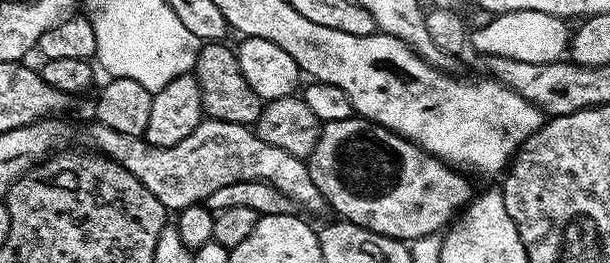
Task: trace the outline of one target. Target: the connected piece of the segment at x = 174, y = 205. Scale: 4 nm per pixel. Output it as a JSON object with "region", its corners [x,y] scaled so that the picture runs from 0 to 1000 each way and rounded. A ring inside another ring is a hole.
{"region":[[[336,452],[326,483],[320,483],[320,498],[313,498],[313,513],[307,513],[307,529],[300,529],[300,544],[287,544],[280,559],[254,559],[236,521],[202,513],[195,498],[182,498],[182,483],[152,468],[146,490],[146,536],[152,548],[148,555],[166,593],[179,597],[215,650],[215,665],[221,665],[221,681],[228,681],[228,696],[234,696],[234,711],[241,711],[241,726],[248,726],[248,741],[254,741],[254,757],[261,757],[261,772],[267,772],[277,802],[295,802],[334,772],[351,726],[359,726],[359,711],[400,688],[436,688],[444,696],[444,711],[457,711],[464,741],[477,753],[482,783],[493,791],[495,779],[502,814],[534,806],[536,795],[523,711],[516,711],[510,681],[505,624],[492,597],[470,589],[470,574],[462,574],[457,559],[444,559],[444,544],[431,544],[431,529],[425,529],[421,502],[407,475]]]}

